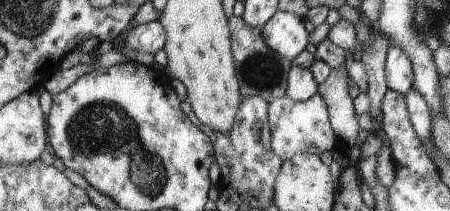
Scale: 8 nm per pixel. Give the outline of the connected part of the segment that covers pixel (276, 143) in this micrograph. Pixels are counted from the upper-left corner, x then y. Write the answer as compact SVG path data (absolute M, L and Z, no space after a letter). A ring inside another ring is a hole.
M316 93L305 102L293 102L284 96L269 104L269 126L272 129L272 150L283 162L297 153L319 156L332 151L338 145L329 122L329 113L324 100Z

